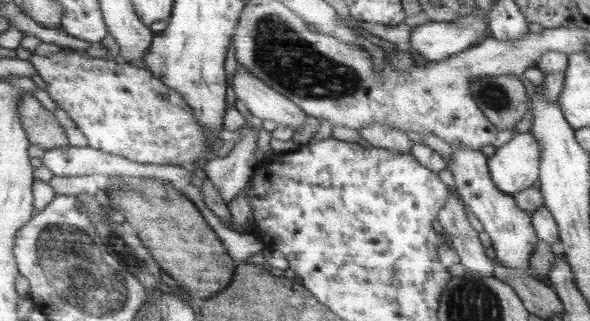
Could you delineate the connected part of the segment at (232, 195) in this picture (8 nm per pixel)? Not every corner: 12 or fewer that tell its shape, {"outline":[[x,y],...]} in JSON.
{"outline":[[240,99],[246,119],[240,141],[227,156],[202,165],[226,205],[246,187],[261,163],[259,127],[247,123],[252,111]]}

